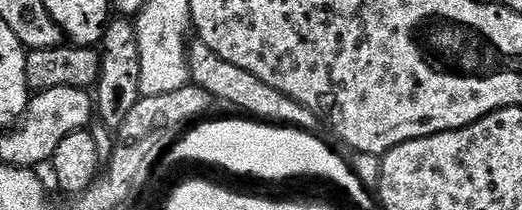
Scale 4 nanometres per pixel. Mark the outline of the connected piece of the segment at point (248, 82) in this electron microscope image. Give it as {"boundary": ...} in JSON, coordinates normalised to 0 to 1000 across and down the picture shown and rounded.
{"boundary":[[[381,190],[364,195],[362,210],[362,362],[368,405],[404,438],[408,467],[414,448],[423,448],[425,462],[437,467],[437,490],[448,529],[471,524],[477,538],[471,548],[502,586],[536,590],[548,610],[594,629],[609,614],[607,557],[588,514],[580,514],[580,495],[542,457],[542,438],[531,433],[519,405],[498,390],[481,343],[466,343],[466,324],[450,324],[450,305],[435,305],[435,286],[412,267],[412,248],[404,248],[404,229],[397,229],[397,210]]]}

